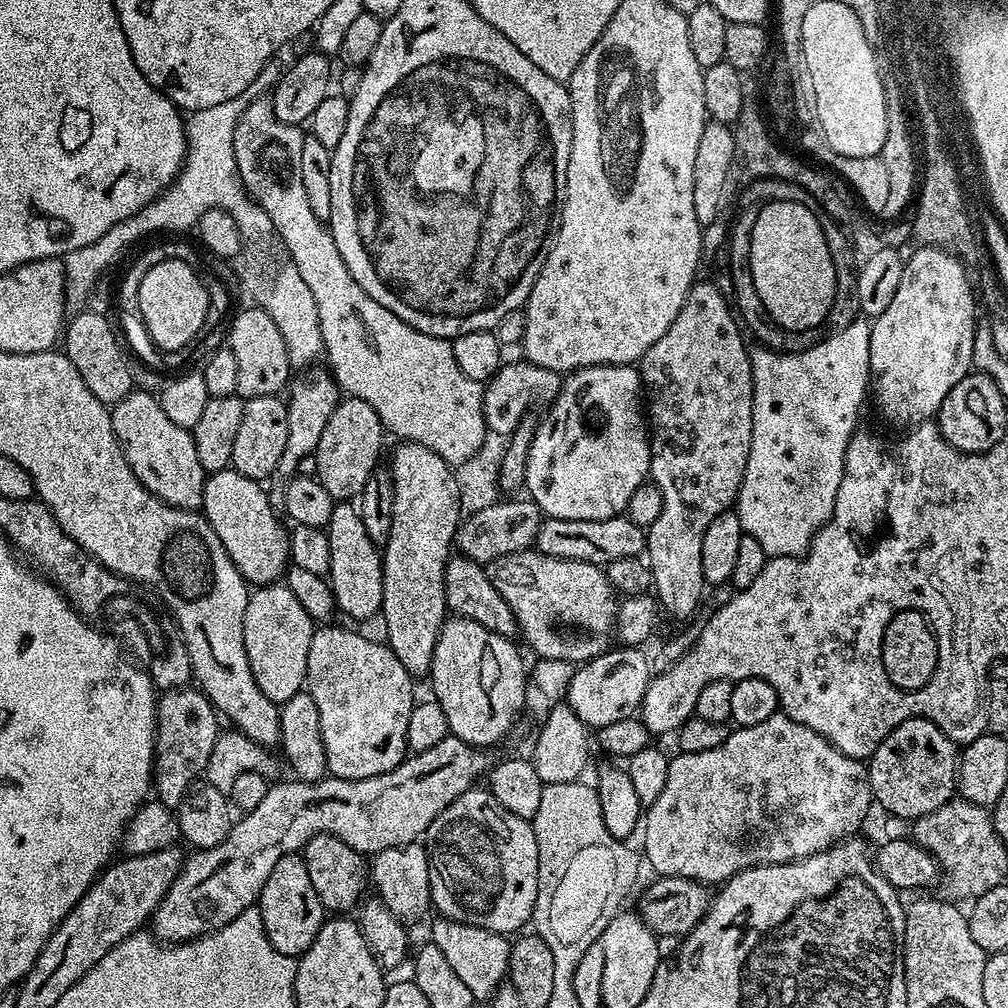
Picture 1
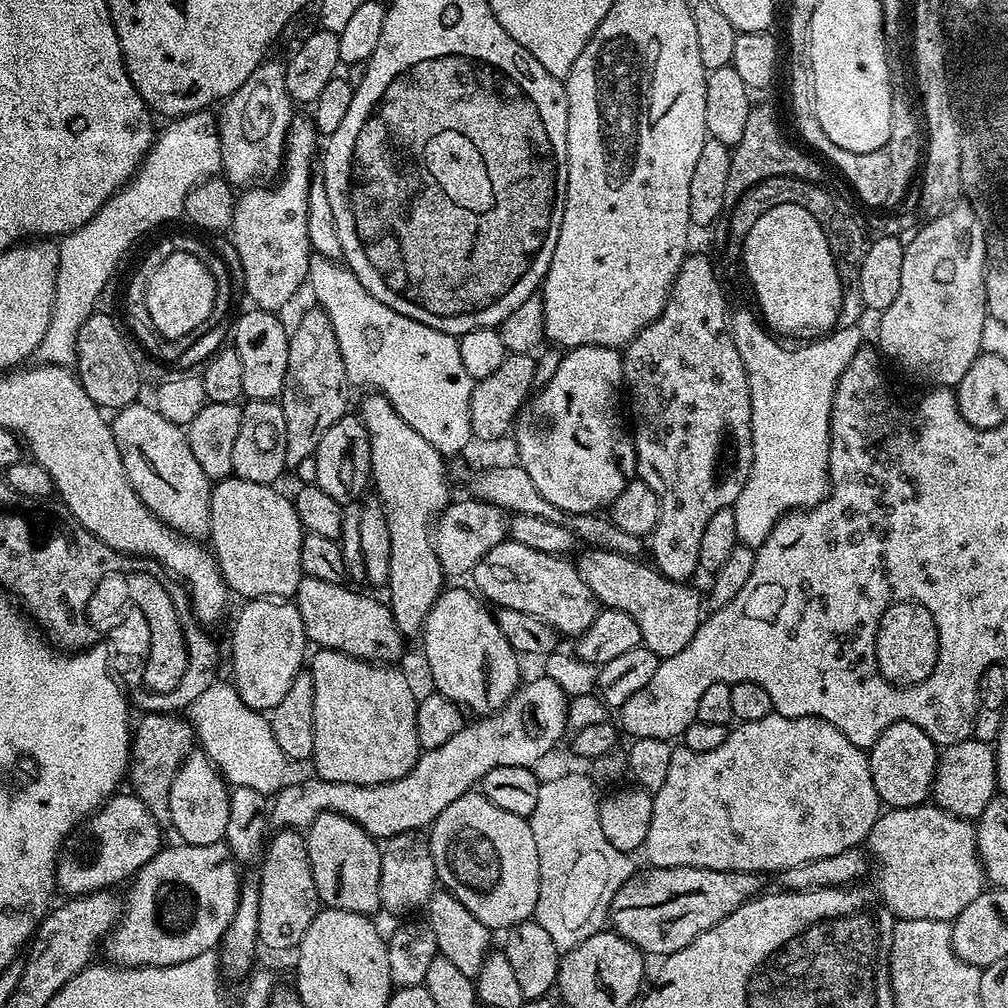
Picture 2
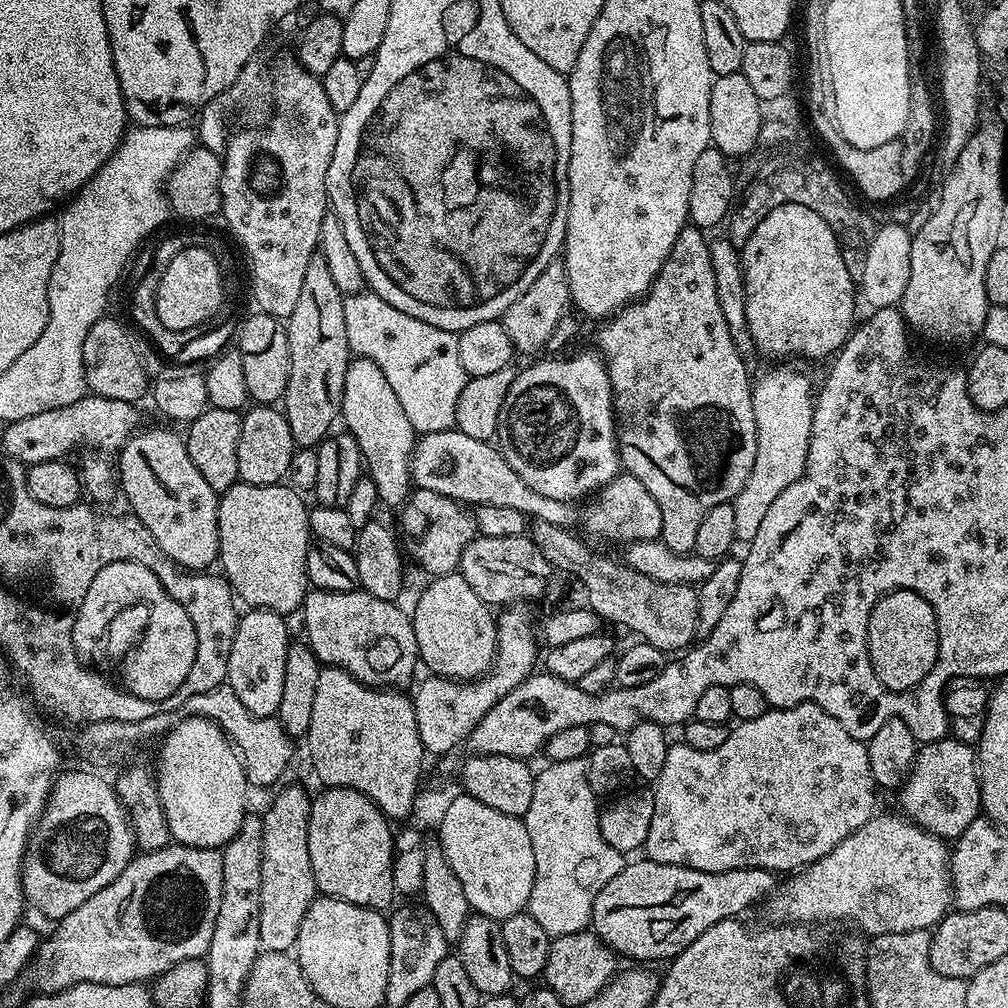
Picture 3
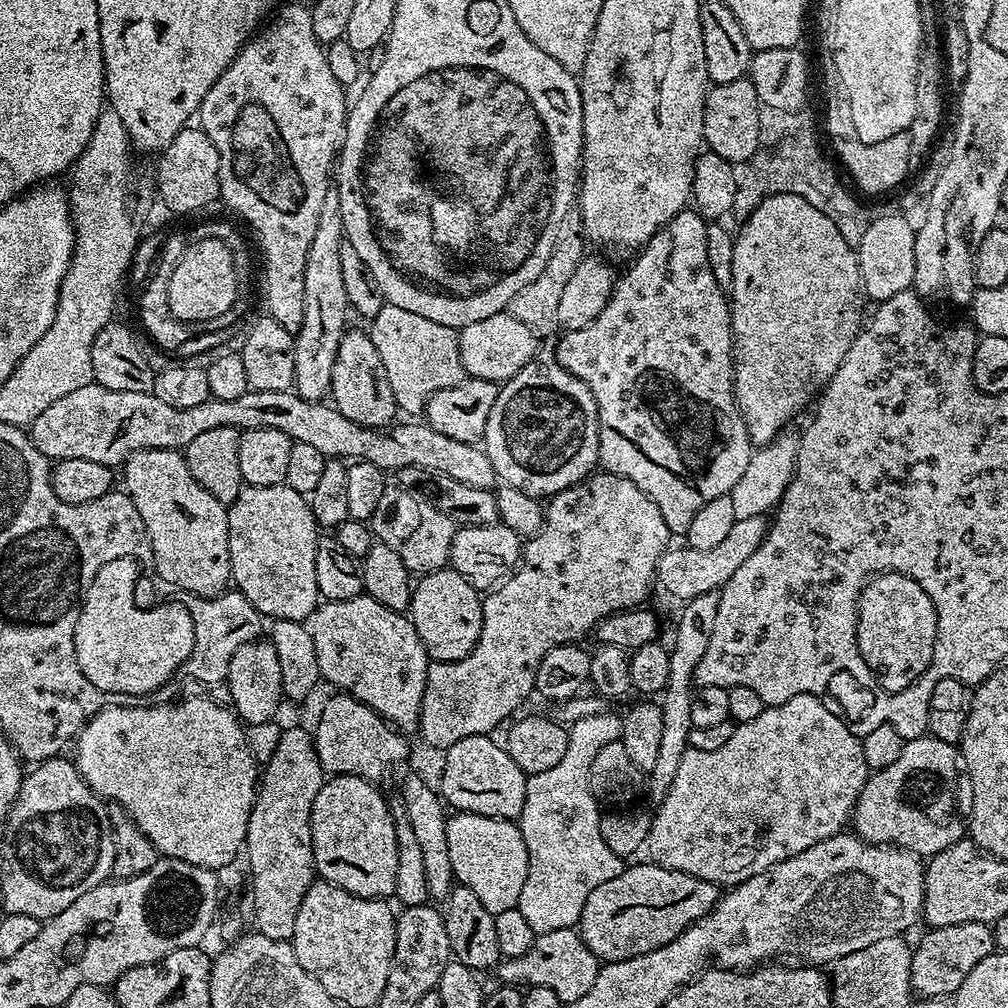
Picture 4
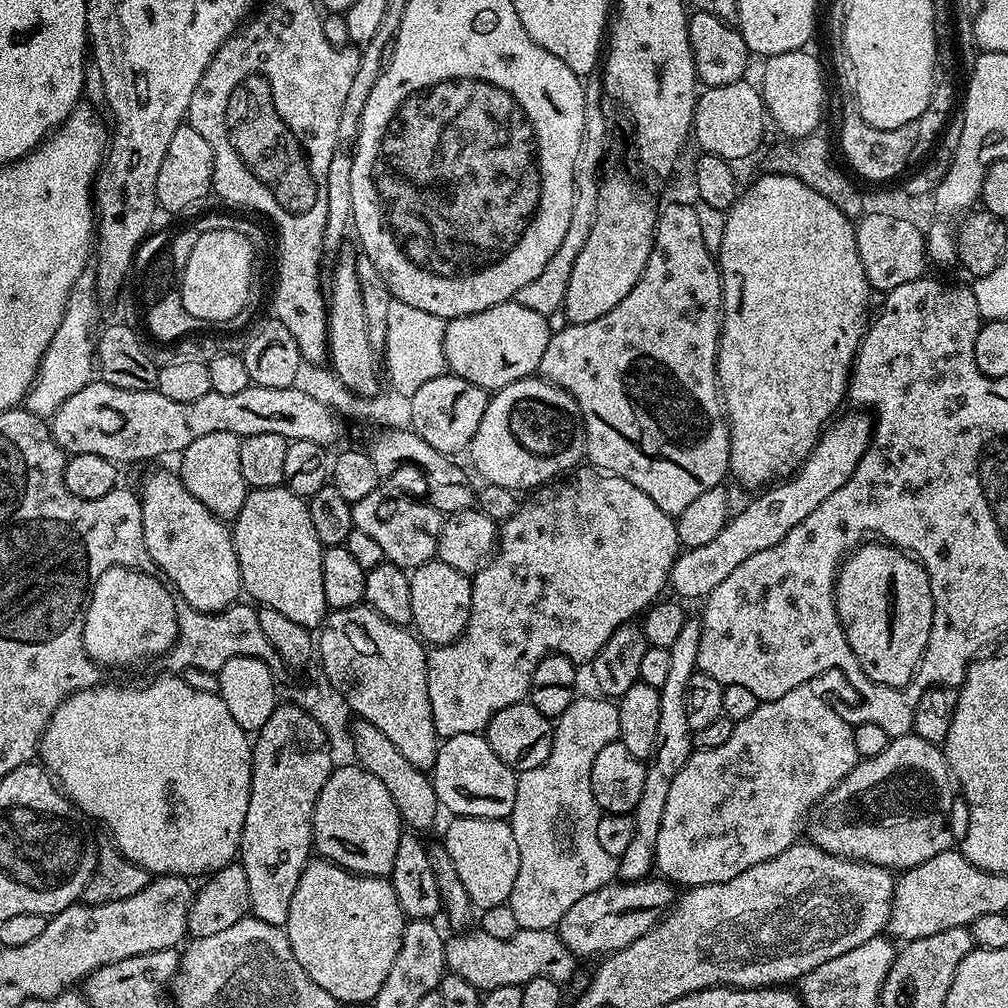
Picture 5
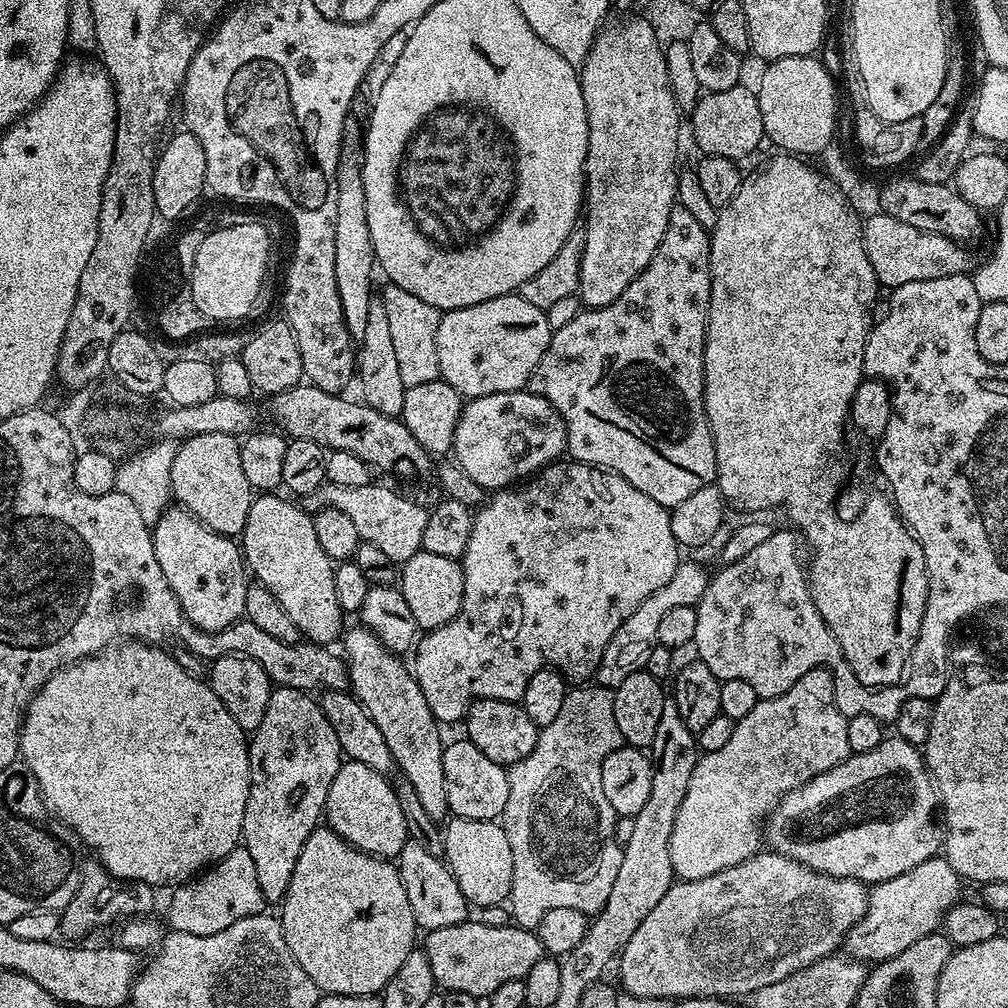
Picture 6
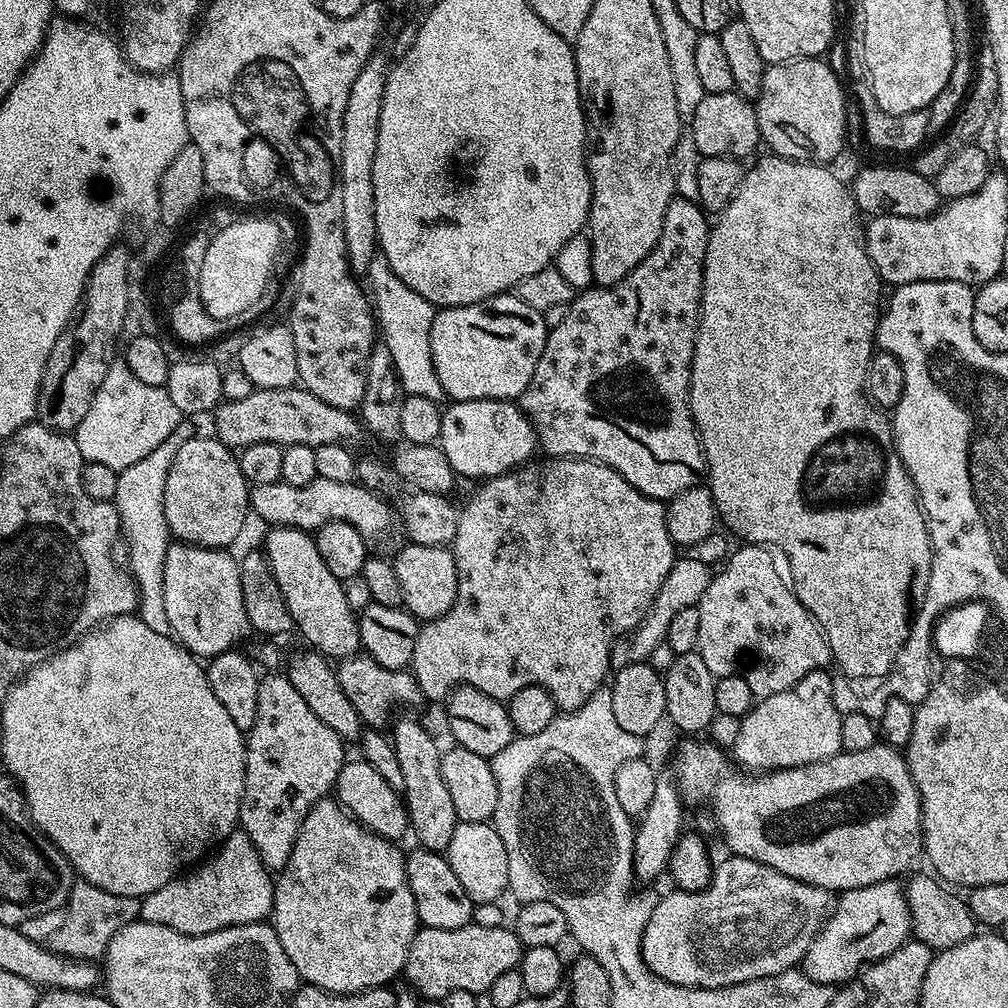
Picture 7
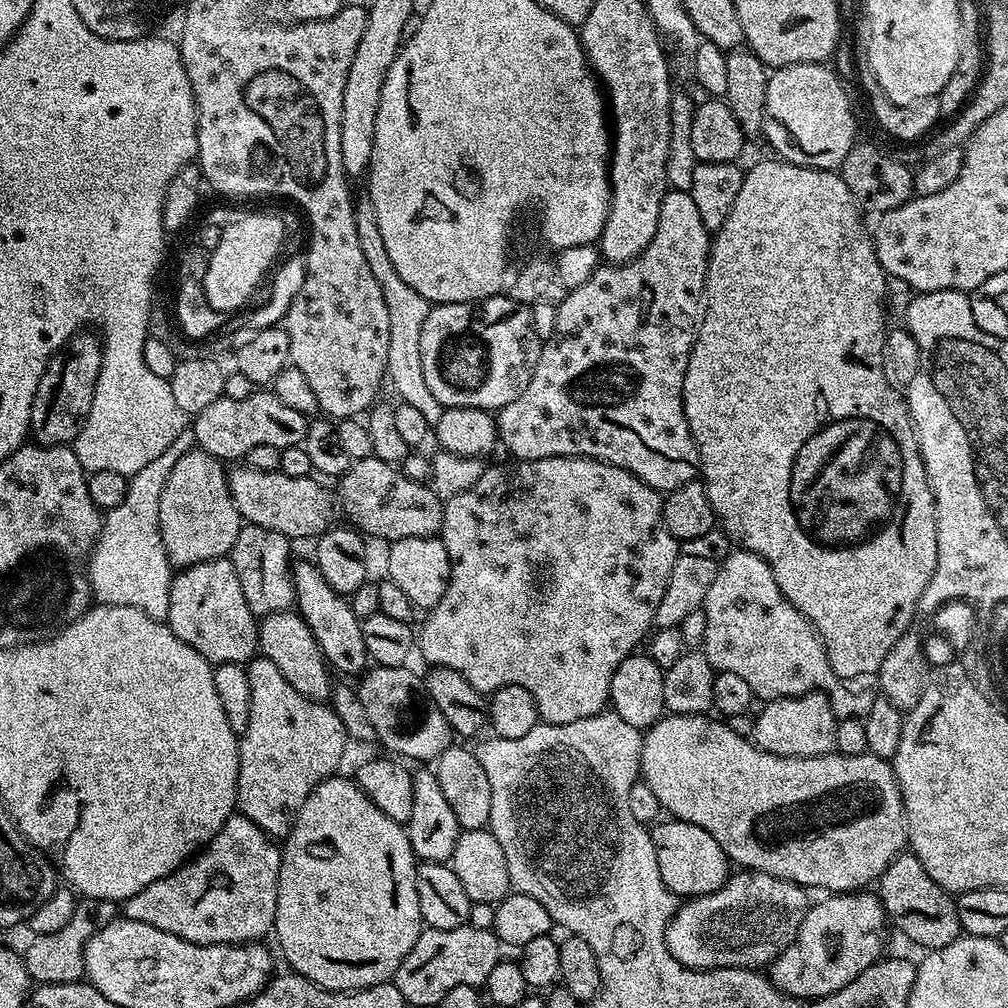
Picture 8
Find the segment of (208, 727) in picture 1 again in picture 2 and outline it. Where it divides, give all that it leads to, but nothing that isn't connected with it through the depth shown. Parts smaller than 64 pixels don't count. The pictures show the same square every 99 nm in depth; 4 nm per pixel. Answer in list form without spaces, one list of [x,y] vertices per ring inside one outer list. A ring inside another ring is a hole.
[[[167,711],[148,712],[140,721],[138,719],[135,721],[132,751],[126,773],[127,783],[132,783],[131,795],[140,799],[143,806],[146,806],[146,810],[161,826],[168,826],[172,823],[170,786],[180,773],[184,759],[191,756],[194,751],[194,733],[190,721],[175,711]]]

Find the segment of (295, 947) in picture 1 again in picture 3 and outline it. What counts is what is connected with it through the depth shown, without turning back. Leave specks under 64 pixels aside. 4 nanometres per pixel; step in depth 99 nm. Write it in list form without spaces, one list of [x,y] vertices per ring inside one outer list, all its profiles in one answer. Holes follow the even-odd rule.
[[[284,788],[262,812],[262,914],[258,914],[258,934],[261,949],[266,952],[291,953],[295,949],[298,926],[318,896],[308,853],[312,801],[313,797],[300,788]]]

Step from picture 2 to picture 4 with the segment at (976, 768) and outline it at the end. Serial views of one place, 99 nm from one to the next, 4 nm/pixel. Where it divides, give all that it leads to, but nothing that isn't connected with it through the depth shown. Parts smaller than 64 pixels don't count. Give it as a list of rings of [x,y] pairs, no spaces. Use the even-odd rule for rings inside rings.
[[[930,734],[905,740],[896,762],[877,768],[868,777],[856,799],[856,809],[850,821],[855,835],[869,844],[895,844],[921,858],[931,858],[942,850],[965,839],[966,824],[956,813],[956,768],[958,772],[958,748],[950,742],[942,742]]]

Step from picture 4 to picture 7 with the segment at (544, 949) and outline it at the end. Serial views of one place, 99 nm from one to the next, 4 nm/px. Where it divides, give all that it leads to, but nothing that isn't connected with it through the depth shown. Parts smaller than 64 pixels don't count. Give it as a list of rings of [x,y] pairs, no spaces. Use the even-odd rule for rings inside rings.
[[[467,924],[458,930],[421,927],[412,939],[410,954],[402,973],[424,1000],[441,1000],[450,990],[487,993],[501,974],[513,971],[520,963],[522,945],[511,927],[491,928]]]

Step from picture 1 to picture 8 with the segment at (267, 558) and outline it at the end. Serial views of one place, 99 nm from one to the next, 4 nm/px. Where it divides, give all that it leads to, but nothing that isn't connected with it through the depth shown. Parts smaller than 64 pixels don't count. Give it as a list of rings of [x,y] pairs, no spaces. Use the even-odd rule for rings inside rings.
[[[297,563],[292,569],[292,581],[296,587],[295,607],[310,626],[324,659],[335,671],[337,668],[340,672],[363,673],[370,661],[366,642],[362,642],[361,620],[354,614],[351,603],[330,587],[326,578],[322,578],[322,574],[316,569],[315,563]]]

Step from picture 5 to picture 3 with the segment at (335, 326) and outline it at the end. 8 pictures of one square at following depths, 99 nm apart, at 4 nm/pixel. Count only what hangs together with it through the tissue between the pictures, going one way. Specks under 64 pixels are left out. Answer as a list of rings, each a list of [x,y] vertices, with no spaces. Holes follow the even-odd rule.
[[[356,356],[349,362],[342,386],[339,415],[344,420],[343,427],[358,442],[360,455],[366,465],[367,475],[372,477],[378,490],[378,498],[383,507],[399,510],[410,495],[412,483],[412,452],[416,449],[418,433],[410,426],[402,402],[390,387],[386,374],[370,358]]]

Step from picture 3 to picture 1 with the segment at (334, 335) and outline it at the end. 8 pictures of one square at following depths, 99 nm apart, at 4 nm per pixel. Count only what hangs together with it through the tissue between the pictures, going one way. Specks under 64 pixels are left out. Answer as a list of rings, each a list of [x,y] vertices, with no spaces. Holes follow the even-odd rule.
[[[327,373],[316,375],[309,382],[296,383],[295,381],[291,385],[288,395],[286,398],[288,405],[286,449],[282,450],[277,466],[271,471],[267,479],[261,481],[260,484],[272,508],[277,512],[284,509],[286,487],[297,475],[298,464],[304,457],[315,453],[318,441],[322,438],[322,433],[326,428],[326,423],[330,420],[330,415],[340,401],[339,388]]]

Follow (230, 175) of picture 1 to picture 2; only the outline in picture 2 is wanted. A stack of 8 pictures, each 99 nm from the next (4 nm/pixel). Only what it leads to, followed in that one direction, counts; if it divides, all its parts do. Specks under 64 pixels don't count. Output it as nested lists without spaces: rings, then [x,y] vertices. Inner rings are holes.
[[[215,111],[191,112],[169,119],[167,124],[168,128],[162,129],[161,132],[159,129],[158,135],[152,141],[152,149],[148,151],[143,164],[136,169],[136,175],[101,206],[98,214],[90,218],[90,222],[86,222],[78,230],[69,232],[59,241],[60,257],[54,290],[54,310],[50,326],[46,326],[46,334],[42,334],[42,342],[38,342],[36,347],[35,359],[39,363],[75,365],[78,330],[82,330],[82,322],[86,322],[86,318],[90,318],[95,312],[95,302],[102,286],[105,286],[108,279],[117,275],[116,267],[119,266],[120,259],[127,254],[128,247],[139,236],[146,235],[151,228],[181,219],[184,216],[184,203],[190,192],[205,180],[213,179],[221,171],[220,126]]]

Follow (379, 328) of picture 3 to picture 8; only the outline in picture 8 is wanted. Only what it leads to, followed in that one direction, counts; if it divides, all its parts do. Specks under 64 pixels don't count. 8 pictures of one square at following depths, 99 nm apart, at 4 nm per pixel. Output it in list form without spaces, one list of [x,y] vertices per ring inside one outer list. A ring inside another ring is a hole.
[[[360,194],[354,200],[354,226],[358,226],[358,246],[366,258],[366,266],[370,266],[370,274],[382,286],[382,298],[386,298],[386,314],[390,314],[390,354],[386,369],[386,380],[394,391],[400,395],[403,403],[414,406],[425,416],[429,426],[434,426],[438,418],[442,418],[444,407],[434,398],[430,386],[426,386],[426,374],[422,374],[422,325],[426,322],[426,314],[430,307],[426,298],[414,290],[414,286],[406,286],[406,282],[394,270],[394,262],[390,262],[390,253],[382,239],[382,230],[378,230],[378,214],[374,210],[374,202],[367,194]]]

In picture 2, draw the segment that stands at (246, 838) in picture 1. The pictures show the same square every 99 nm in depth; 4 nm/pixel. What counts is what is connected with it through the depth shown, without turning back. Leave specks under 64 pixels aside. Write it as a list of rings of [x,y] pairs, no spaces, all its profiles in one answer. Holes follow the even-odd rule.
[[[537,675],[537,680],[521,683],[505,704],[490,716],[473,719],[465,723],[464,727],[454,734],[454,738],[442,742],[442,746],[421,751],[416,759],[415,766],[402,778],[385,784],[347,784],[346,782],[326,782],[319,778],[304,780],[301,784],[285,783],[277,792],[270,804],[270,820],[277,829],[295,828],[306,830],[323,812],[337,812],[362,826],[370,835],[377,838],[387,838],[402,834],[406,831],[424,830],[432,825],[458,798],[465,792],[471,792],[484,779],[490,770],[498,766],[518,766],[519,768],[532,768],[536,763],[559,742],[568,725],[569,697],[564,695],[562,686],[554,682],[549,676]],[[176,842],[173,848],[161,847],[127,885],[128,897],[122,900],[119,920],[102,941],[102,956],[107,963],[121,968],[161,968],[178,962],[190,962],[198,954],[213,951],[230,926],[238,906],[242,872],[227,844],[185,844]]]

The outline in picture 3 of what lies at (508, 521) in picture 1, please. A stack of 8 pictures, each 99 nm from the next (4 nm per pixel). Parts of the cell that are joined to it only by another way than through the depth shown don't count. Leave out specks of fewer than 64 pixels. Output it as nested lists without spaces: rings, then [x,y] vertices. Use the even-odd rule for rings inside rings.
[[[416,488],[404,501],[404,507],[399,509],[398,516],[398,536],[402,541],[403,551],[411,559],[413,556],[417,566],[425,568],[429,577],[445,576],[457,571],[462,550],[466,550],[468,543],[478,535],[475,515],[456,500],[434,494],[434,490]]]

